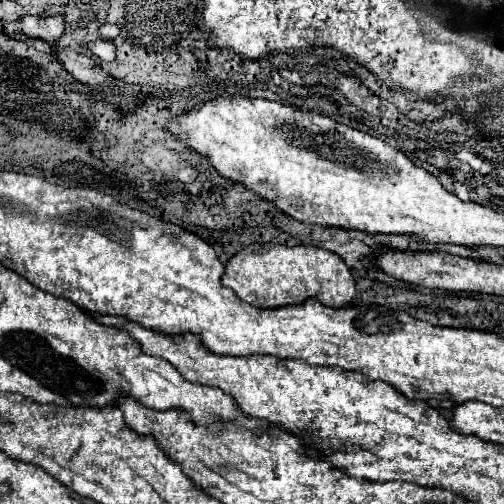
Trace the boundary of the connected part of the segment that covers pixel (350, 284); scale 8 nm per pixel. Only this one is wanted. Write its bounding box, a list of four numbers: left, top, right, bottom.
[223,244,355,308]

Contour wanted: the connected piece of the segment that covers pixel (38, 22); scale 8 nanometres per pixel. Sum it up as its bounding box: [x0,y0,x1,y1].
[21,16,65,42]

